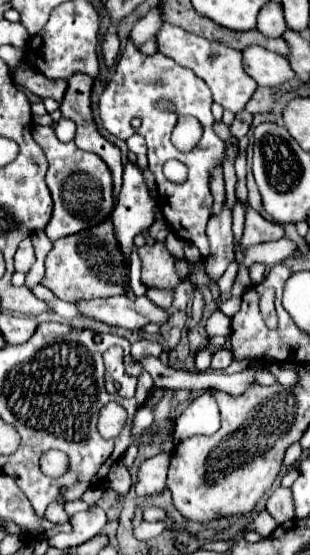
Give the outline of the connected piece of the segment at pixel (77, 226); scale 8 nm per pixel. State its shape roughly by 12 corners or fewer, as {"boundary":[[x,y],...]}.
{"boundary":[[48,126],[34,140],[50,164],[54,242],[102,224],[114,208],[108,164]]}

